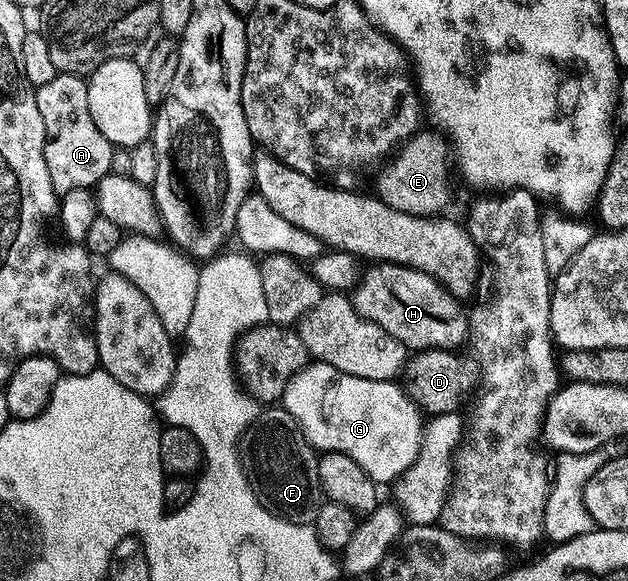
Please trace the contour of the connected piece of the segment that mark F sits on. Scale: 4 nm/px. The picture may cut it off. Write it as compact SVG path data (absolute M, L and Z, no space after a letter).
M268 405L259 412L257 418L244 434L242 440L242 466L256 494L258 502L270 513L288 523L315 524L318 509L326 502L324 490L318 481L318 452L308 444L298 421L282 405Z

